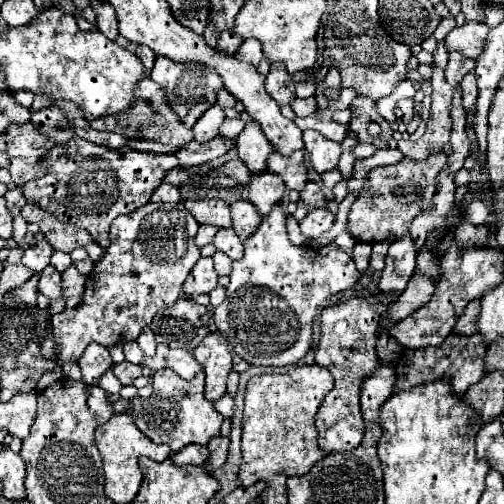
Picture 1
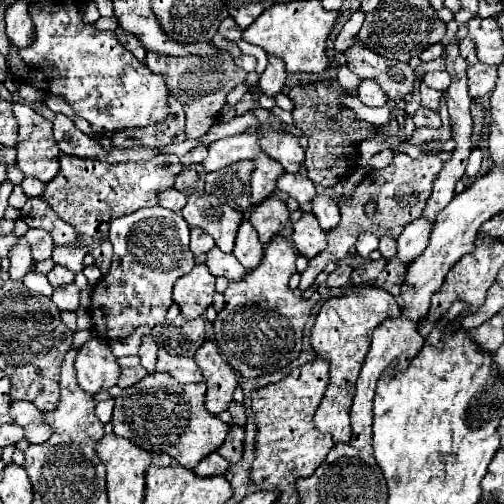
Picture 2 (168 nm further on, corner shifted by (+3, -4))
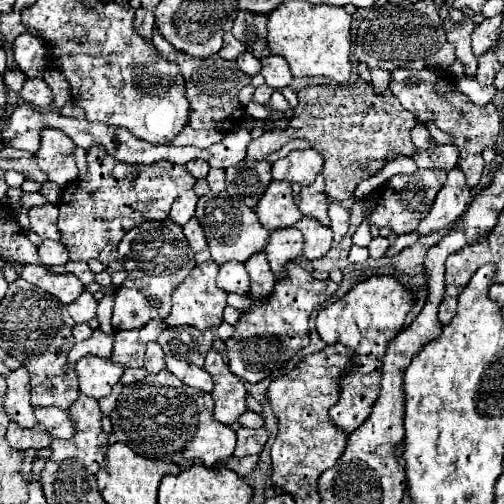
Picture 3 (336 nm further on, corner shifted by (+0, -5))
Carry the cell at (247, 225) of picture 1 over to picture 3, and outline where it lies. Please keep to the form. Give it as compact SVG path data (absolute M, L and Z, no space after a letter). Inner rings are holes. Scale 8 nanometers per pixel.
M255 252L247 262L245 262L245 270L251 276L251 296L255 300L261 300L265 296L271 294L273 284L275 284L275 274L269 268L269 262L265 258L265 252Z

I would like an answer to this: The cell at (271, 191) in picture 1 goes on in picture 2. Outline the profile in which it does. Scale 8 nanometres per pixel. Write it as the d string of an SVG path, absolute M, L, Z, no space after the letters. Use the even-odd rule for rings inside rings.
M276 195L256 205L250 215L250 223L258 231L262 245L266 245L274 235L280 235L288 225L288 221L290 221L290 211L286 209L284 201L280 201Z

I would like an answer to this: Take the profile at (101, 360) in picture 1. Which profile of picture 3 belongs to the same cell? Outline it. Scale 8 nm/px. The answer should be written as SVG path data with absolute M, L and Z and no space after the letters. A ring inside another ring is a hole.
M89 354L79 360L75 370L79 378L79 392L99 400L111 394L111 388L119 382L125 368L121 364L115 364L111 358L99 358Z

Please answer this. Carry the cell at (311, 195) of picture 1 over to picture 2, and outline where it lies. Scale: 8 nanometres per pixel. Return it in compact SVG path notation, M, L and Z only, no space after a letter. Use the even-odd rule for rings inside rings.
M316 195L314 201L312 201L312 207L314 207L316 219L320 221L320 227L326 233L338 227L338 223L340 223L340 209L338 209L334 199L330 199L326 195Z

